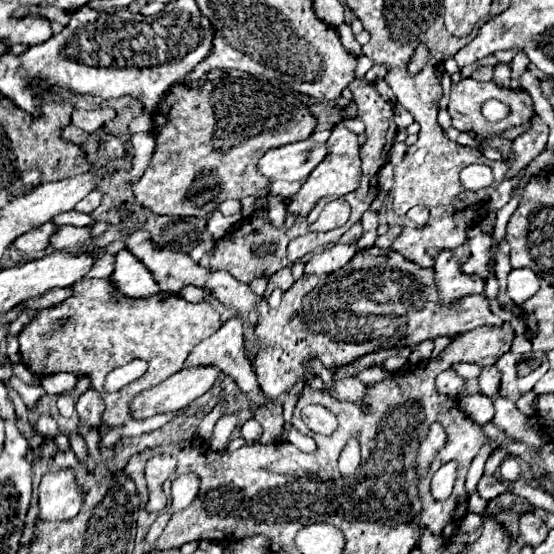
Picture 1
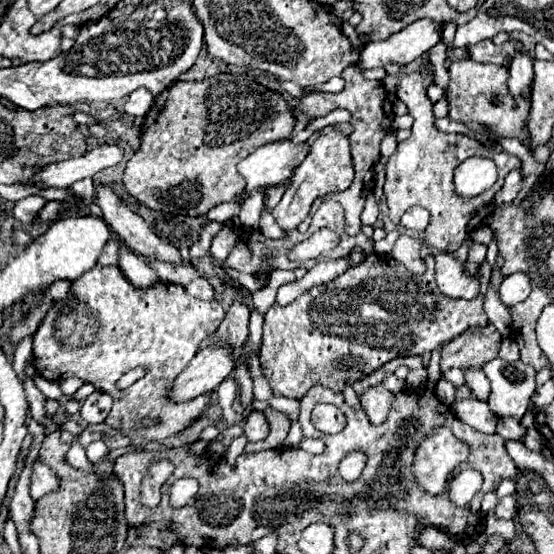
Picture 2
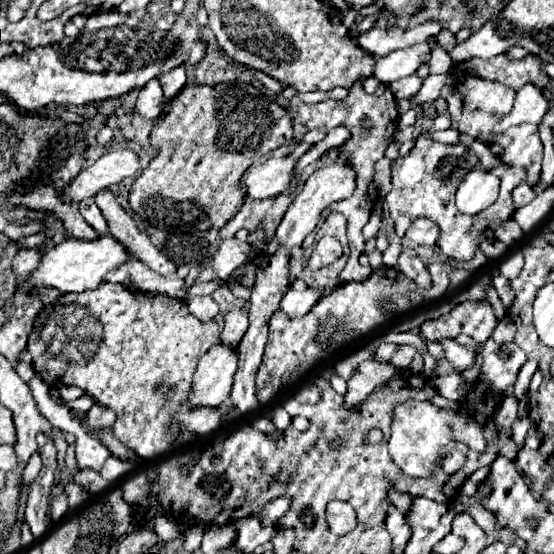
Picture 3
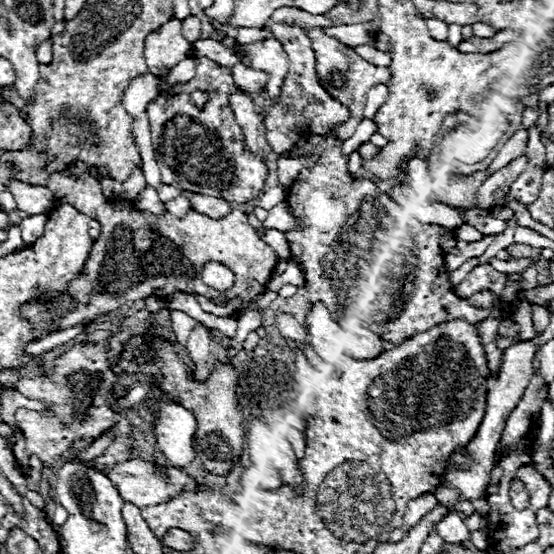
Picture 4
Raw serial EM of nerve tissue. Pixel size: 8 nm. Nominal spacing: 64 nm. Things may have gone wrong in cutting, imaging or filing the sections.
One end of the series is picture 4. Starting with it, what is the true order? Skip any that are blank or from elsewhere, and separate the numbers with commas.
4, 3, 2, 1

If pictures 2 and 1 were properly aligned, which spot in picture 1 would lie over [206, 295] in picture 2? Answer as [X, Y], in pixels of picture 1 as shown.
[207, 301]

